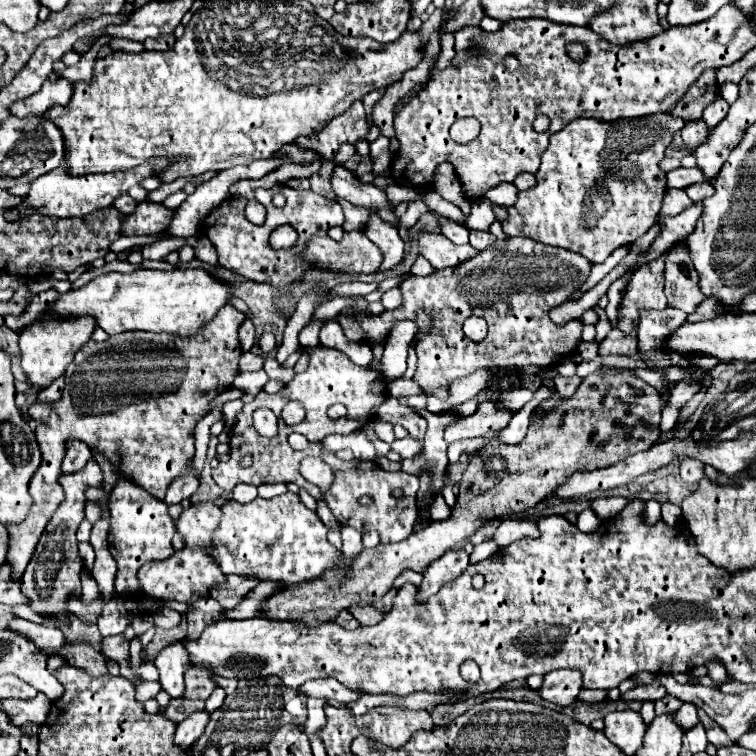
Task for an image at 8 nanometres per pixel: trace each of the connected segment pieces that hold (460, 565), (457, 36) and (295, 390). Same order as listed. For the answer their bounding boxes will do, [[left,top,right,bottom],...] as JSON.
[[420,550,470,600],[454,26,482,52],[286,348,388,442]]

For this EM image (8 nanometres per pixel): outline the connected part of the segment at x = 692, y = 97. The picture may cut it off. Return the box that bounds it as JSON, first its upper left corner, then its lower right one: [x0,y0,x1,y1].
[672,70,720,122]

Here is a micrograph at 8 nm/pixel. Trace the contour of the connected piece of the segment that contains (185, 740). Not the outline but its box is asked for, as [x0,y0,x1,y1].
[176,710,210,748]

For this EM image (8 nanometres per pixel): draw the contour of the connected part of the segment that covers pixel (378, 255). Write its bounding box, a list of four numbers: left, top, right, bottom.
[304,232,384,274]

